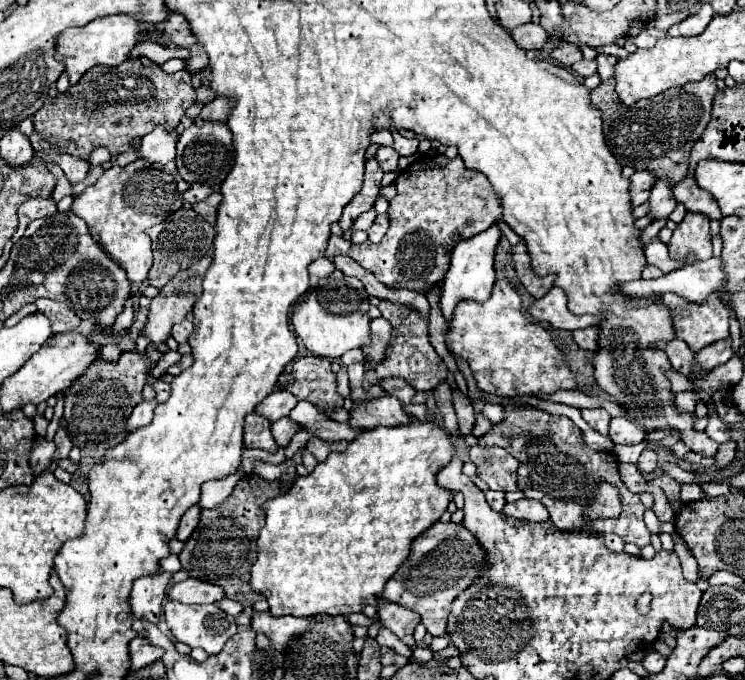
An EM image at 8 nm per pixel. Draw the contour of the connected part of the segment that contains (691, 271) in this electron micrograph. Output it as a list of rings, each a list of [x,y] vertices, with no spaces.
[[[712,257],[708,261],[696,261],[692,265],[684,265],[678,271],[662,275],[660,279],[650,281],[630,281],[620,285],[620,291],[626,297],[660,297],[668,291],[694,301],[702,303],[710,293],[724,287],[724,271],[722,259]]]

